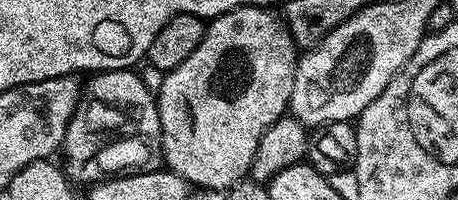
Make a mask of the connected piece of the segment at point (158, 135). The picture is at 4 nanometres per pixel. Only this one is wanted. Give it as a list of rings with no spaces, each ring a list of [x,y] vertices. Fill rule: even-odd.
[[[134,69],[104,70],[96,73],[81,90],[81,97],[73,116],[69,120],[69,128],[61,147],[61,155],[67,161],[65,173],[72,183],[106,182],[118,178],[124,172],[142,174],[158,170],[164,165],[163,133],[156,95],[135,75]]]

